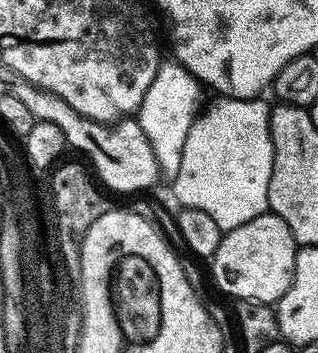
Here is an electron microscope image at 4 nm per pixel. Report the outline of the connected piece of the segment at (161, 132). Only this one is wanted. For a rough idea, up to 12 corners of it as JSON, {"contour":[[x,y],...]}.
{"contour":[[160,64],[137,120],[160,178],[181,171],[204,86]]}

